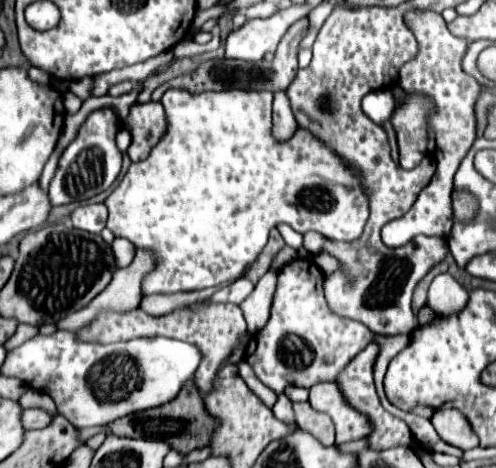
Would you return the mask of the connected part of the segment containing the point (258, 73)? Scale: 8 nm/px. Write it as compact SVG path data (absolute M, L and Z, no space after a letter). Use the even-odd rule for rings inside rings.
M303 17L297 23L293 23L293 27L289 27L289 31L285 33L285 37L281 39L275 57L271 63L249 63L249 61L239 61L239 59L209 59L203 61L195 71L185 73L181 77L175 77L167 83L163 83L161 87L157 87L151 95L151 101L159 101L161 95L171 89L171 87L181 87L181 89L189 89L191 93L203 93L203 91L227 91L227 89L245 89L245 91L285 91L289 87L289 83L295 79L295 73L298 70L298 52L299 43L305 37L309 27L309 21Z

